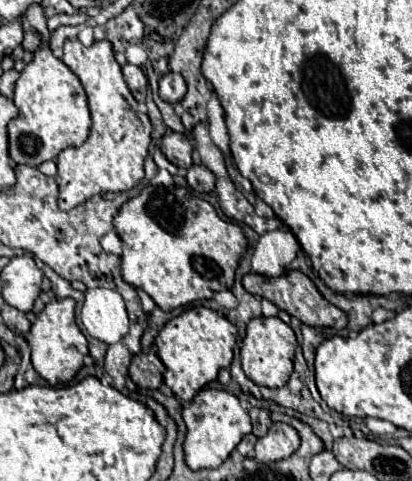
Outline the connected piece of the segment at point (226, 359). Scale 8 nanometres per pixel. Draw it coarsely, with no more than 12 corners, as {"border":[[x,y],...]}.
{"border":[[190,307],[156,337],[182,401],[230,367],[236,327]]}

